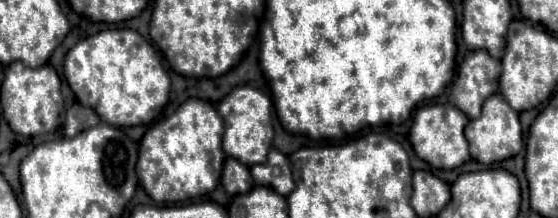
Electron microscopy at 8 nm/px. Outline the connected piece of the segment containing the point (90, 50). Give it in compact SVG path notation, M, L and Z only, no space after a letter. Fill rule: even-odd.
M129 28L103 30L95 36L89 36L77 42L65 56L65 78L83 106L93 108L103 122L117 126L117 128L141 126L141 124L149 124L157 120L169 100L171 80L159 60L159 54L139 32L129 30Z

